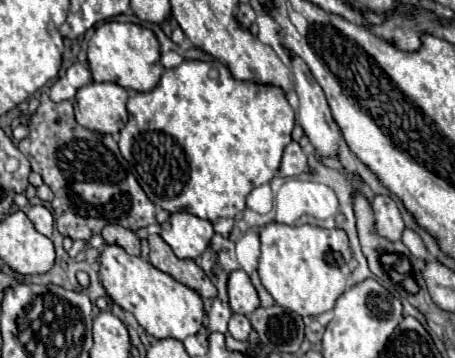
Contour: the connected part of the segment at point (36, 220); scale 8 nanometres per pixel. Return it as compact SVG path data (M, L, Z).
M34 205L30 207L28 211L28 219L32 221L32 225L36 227L38 233L46 235L46 237L52 237L52 227L54 227L54 217L52 217L52 211L44 205Z

